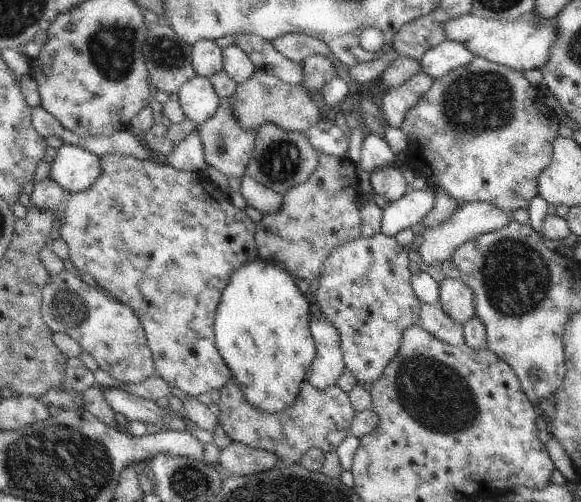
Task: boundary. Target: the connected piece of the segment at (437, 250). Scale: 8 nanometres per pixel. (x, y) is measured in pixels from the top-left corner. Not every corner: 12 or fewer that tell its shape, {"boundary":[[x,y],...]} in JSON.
{"boundary":[[472,202],[435,228],[414,229],[422,260],[443,262],[468,240],[507,226],[509,216]]}

